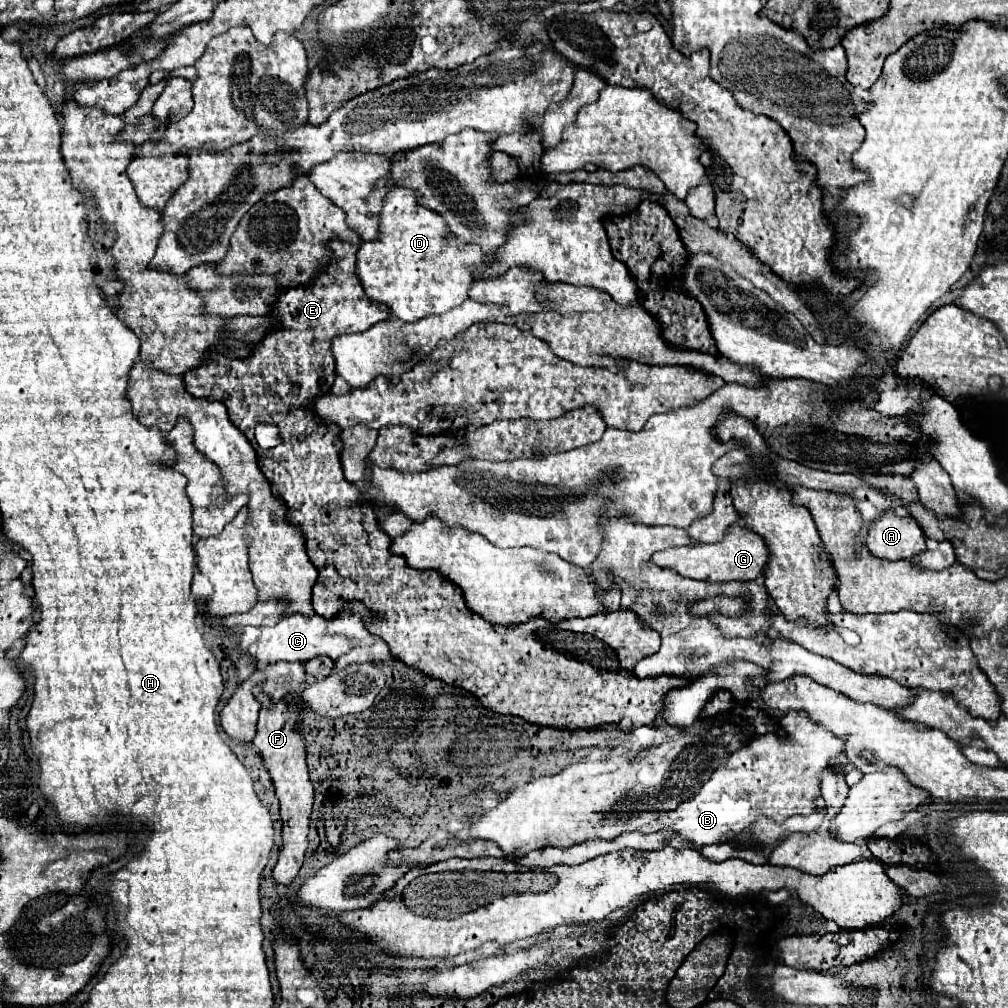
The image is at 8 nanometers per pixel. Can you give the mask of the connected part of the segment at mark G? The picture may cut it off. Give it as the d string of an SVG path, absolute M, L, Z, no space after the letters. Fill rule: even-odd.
M731 526L725 534L723 542L717 544L697 544L697 546L681 546L669 548L653 556L653 562L661 568L671 568L685 578L705 580L705 582L733 582L733 580L755 580L763 574L765 562L769 562L769 550L759 534L745 526Z

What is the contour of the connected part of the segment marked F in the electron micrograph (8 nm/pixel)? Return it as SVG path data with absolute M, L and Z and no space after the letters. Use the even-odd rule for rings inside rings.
M257 690L257 700L263 704L263 708L259 712L259 728L253 738L253 744L259 756L263 758L265 768L269 770L275 794L281 804L281 822L283 822L283 850L279 854L277 866L271 872L271 878L277 884L287 886L295 880L295 876L303 866L303 858L307 850L307 834L309 834L309 816L315 800L313 786L307 772L307 762L305 762L305 756L307 756L305 738L299 732L299 710L303 706L301 704L291 706L285 702L271 704L269 696L263 694L261 690Z

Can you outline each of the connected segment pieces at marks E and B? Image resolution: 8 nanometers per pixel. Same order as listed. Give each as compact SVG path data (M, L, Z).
M333 238L329 242L329 250L331 250L331 262L327 264L327 269L324 270L320 276L303 288L295 288L295 290L289 290L285 292L273 306L273 318L281 322L281 326L273 332L269 332L259 344L255 344L253 348L253 356L251 358L245 358L245 360L235 360L235 358L225 358L221 354L221 350L213 350L213 354L207 358L205 366L199 366L195 370L189 370L183 374L185 378L185 388L191 396L197 396L197 398L205 398L205 400L215 400L215 402L223 402L225 408L229 410L229 418L231 422L243 430L247 434L249 440L253 440L253 432L255 432L255 426L259 422L273 422L281 428L281 438L283 442L271 450L261 450L261 448L255 448L257 450L257 462L259 462L259 468L261 472L265 474L265 478L271 482L271 490L275 494L275 498L281 498L285 500L285 506L287 506L287 518L289 522L293 522L295 526L301 526L301 534L305 538L305 548L307 548L307 554L309 554L309 560L313 562L313 566L317 568L319 576L317 576L317 582L313 586L313 608L317 614L325 616L325 618L333 618L333 614L337 614L337 610L341 610L341 606L345 606L345 602L351 602L351 600L357 600L357 602L363 602L367 606L367 610L375 612L377 614L377 620L375 622L367 622L367 630L373 632L375 636L381 636L387 644L389 644L389 650L395 658L403 660L407 666L415 668L415 670L421 670L425 674L429 674L431 678L437 678L437 680L443 680L445 684L451 684L451 686L459 686L459 688L465 688L469 692L473 692L481 704L491 710L491 712L499 712L499 714L511 714L511 716L519 716L519 718L525 718L527 722L531 724L537 724L537 726L551 726L551 728L561 728L561 730L597 730L597 728L603 728L603 726L619 726L621 720L629 720L629 732L635 730L637 726L643 726L643 724L649 724L649 726L657 726L657 720L663 718L663 710L665 710L665 694L677 686L685 686L685 682L689 682L685 676L681 678L637 678L633 674L633 666L639 662L639 658L645 658L645 656L651 656L659 650L659 634L653 630L653 628L643 628L643 624L637 620L637 616L631 612L631 610L617 610L617 612L609 612L609 614L597 614L597 616L589 616L589 618L571 618L571 620L563 620L563 622L547 622L543 618L533 618L525 624L517 624L517 626L497 626L497 624L489 624L485 622L481 616L477 616L475 612L471 612L465 602L463 602L463 596L461 596L461 590L457 590L451 582L447 582L439 572L417 572L413 570L411 566L407 566L407 562L401 558L401 556L393 556L389 552L389 536L379 528L379 522L377 522L377 516L375 516L375 510L369 510L369 506L361 506L361 494L357 494L357 486L353 486L351 482L345 480L343 476L343 470L341 470L341 430L337 430L337 426L321 426L321 422L317 422L317 418L313 418L313 414L309 414L309 402L313 402L313 398L317 394L329 394L331 392L331 386L333 386L333 380L335 380L335 370L333 370L333 354L331 354L331 342L333 338L337 338L337 334L353 334L353 332L363 332L363 330L369 330L369 326L375 326L377 322L383 322L385 318L391 316L391 310L385 306L385 304L379 304L379 302L371 302L369 298L365 298L365 292L361 290L361 282L357 282L357 274L353 274L355 270L355 256L357 256L357 250L359 246L353 246L353 244L345 244L343 240L339 238Z
M789 712L779 724L787 732L787 738L765 734L745 744L727 758L727 766L719 766L711 774L697 794L681 802L675 810L665 812L663 818L641 826L639 832L651 834L669 828L673 836L665 840L665 846L701 850L709 844L737 842L761 816L781 824L789 816L811 814L817 808L815 798L821 796L821 770L835 764L833 760L841 756L845 742L815 724L807 714Z

